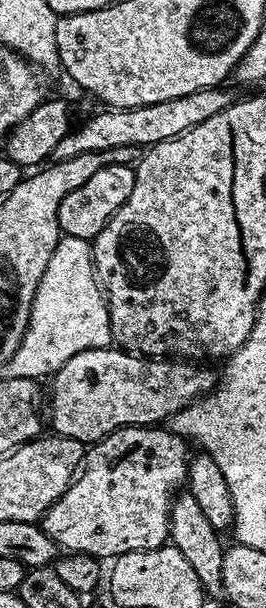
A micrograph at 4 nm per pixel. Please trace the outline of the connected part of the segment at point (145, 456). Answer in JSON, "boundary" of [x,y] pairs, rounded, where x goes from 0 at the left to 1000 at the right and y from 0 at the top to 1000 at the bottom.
{"boundary":[[[474,699],[357,727],[320,743],[316,763],[241,813],[169,840],[158,868],[229,905],[320,910],[365,919],[432,919],[474,908],[613,898],[635,888],[632,855],[647,819],[707,783],[711,727],[632,702]]]}

